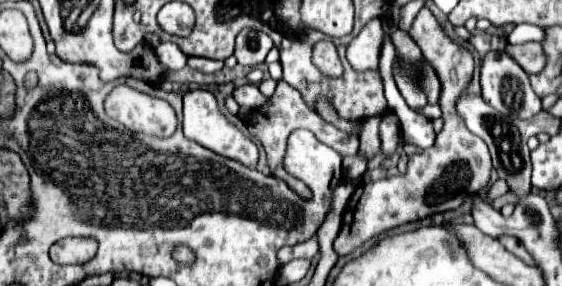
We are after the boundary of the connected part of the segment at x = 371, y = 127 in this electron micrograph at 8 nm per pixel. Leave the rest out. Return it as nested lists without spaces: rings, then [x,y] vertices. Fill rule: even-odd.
[[[370,117],[364,121],[364,129],[360,133],[360,155],[364,155],[366,161],[370,161],[380,151],[380,139],[378,139],[378,117]]]

